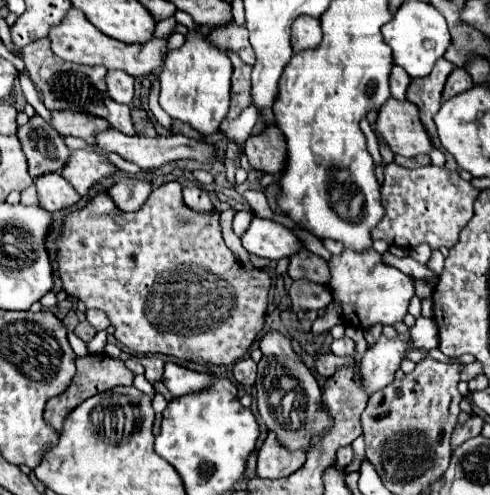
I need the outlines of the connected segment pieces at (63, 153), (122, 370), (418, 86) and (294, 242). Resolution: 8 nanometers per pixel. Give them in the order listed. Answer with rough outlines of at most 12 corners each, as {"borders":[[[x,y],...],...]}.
{"borders":[[[40,115],[18,127],[30,177],[62,171],[70,149]],[[108,355],[76,359],[70,387],[48,399],[44,421],[60,431],[84,399],[118,385],[134,373]],[[436,61],[428,77],[410,81],[406,99],[418,105],[420,119],[438,149],[432,117],[456,65]],[[254,215],[242,235],[252,255],[278,261],[302,245],[288,227]]]}

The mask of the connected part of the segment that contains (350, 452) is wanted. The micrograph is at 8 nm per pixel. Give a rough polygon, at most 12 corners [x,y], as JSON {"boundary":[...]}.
{"boundary":[[352,445],[340,447],[336,461],[340,467],[346,467],[354,461]]}

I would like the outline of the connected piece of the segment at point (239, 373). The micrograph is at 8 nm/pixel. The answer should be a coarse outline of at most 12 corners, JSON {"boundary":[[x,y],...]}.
{"boundary":[[246,355],[234,365],[234,379],[254,385],[256,363]]}

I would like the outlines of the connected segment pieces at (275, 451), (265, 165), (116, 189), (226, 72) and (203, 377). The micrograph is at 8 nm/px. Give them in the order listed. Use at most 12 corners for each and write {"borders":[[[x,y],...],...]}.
{"borders":[[[274,433],[258,449],[256,475],[280,479],[298,471],[306,453],[284,449]],[[266,125],[244,143],[250,165],[262,173],[284,169],[284,137]],[[122,179],[110,187],[124,211],[140,209],[152,193],[148,179]],[[190,29],[160,71],[160,107],[204,137],[228,113],[232,63]],[[168,361],[162,381],[172,393],[204,389],[212,377]]]}

